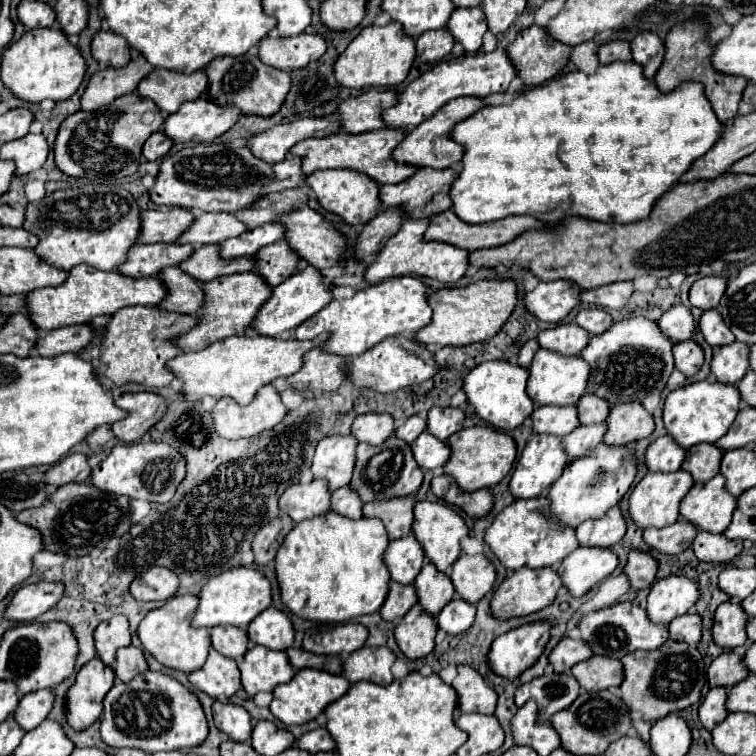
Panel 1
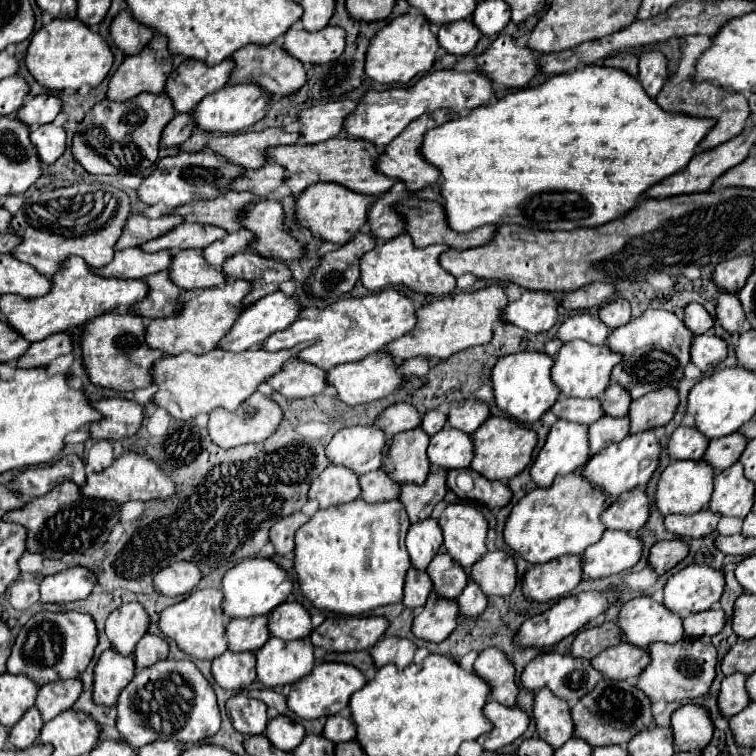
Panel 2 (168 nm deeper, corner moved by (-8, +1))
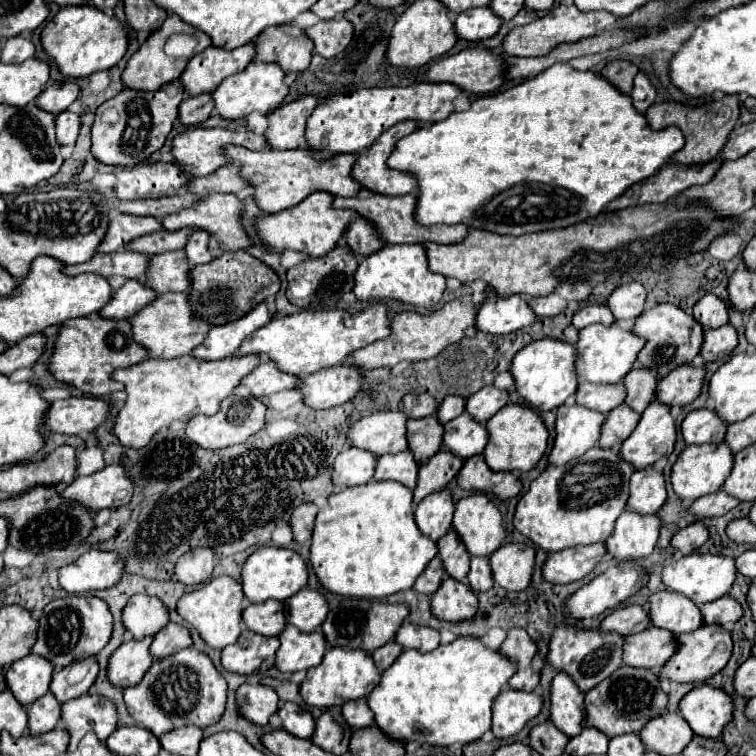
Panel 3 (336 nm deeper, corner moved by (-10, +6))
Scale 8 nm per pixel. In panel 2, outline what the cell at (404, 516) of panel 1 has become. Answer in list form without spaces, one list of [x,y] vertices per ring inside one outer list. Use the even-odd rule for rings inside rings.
[[[441,469],[439,473],[431,473],[423,485],[413,485],[413,483],[401,485],[399,501],[407,509],[407,517],[411,525],[429,519],[433,507],[445,497],[447,493],[445,475],[447,471]]]

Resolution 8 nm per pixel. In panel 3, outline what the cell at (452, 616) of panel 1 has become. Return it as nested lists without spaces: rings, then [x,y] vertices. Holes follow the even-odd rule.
[[[475,556],[471,560],[471,572],[469,572],[467,580],[469,580],[469,586],[475,592],[485,592],[495,584],[495,580],[491,576],[491,566],[489,566],[487,556]]]

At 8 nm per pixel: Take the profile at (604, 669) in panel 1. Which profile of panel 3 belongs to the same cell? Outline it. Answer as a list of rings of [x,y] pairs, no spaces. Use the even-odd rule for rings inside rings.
[[[647,628],[625,640],[625,664],[635,668],[659,668],[667,664],[675,650],[675,636],[665,628]]]

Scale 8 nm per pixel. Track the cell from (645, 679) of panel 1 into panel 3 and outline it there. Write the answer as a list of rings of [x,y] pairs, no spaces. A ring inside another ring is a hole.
[[[703,624],[695,632],[685,632],[683,636],[677,636],[677,652],[665,664],[661,678],[669,678],[673,682],[691,682],[691,684],[705,682],[707,678],[725,668],[731,654],[733,654],[731,632],[719,624]]]

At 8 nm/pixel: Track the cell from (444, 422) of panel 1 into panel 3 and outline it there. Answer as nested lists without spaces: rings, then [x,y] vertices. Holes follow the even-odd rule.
[[[487,386],[479,392],[475,392],[473,396],[467,398],[467,406],[465,410],[479,420],[481,424],[485,424],[493,414],[497,414],[505,404],[509,404],[509,394],[505,390],[499,390],[495,386]]]

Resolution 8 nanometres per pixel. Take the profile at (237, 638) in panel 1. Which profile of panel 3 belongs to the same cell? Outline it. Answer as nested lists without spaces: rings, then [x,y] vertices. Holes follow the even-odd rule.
[[[279,600],[249,604],[243,610],[243,622],[251,632],[257,632],[263,636],[279,636],[279,632],[287,626],[285,604]]]

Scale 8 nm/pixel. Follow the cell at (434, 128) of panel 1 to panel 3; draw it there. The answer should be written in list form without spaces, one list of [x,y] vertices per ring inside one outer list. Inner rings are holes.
[[[399,122],[387,132],[383,132],[383,136],[379,136],[379,140],[371,144],[371,148],[367,148],[363,154],[357,156],[355,166],[351,170],[351,178],[357,180],[363,188],[383,196],[403,196],[415,192],[417,186],[411,174],[405,176],[403,172],[391,170],[385,164],[387,156],[395,148],[395,142],[413,132],[415,128],[417,128],[415,122]]]

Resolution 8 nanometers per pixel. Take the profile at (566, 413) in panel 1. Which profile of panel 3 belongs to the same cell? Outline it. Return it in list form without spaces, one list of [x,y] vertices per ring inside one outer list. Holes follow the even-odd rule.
[[[581,382],[577,388],[577,394],[575,394],[575,400],[577,400],[577,404],[583,404],[591,410],[607,414],[613,408],[617,408],[619,404],[623,404],[625,396],[627,394],[625,394],[623,382],[619,382],[619,384],[587,384],[587,382]]]

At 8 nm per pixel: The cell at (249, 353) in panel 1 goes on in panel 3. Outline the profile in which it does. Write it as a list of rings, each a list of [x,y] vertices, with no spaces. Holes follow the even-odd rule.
[[[181,356],[175,360],[153,360],[145,358],[131,368],[121,368],[113,372],[113,380],[123,382],[127,400],[119,414],[115,416],[113,434],[125,448],[143,448],[151,438],[175,420],[187,422],[197,414],[215,414],[219,402],[227,398],[241,378],[247,376],[259,364],[259,356],[225,358],[215,362],[203,362],[193,356]]]

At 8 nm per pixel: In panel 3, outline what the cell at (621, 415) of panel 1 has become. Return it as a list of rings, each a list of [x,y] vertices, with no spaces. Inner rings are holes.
[[[681,364],[665,378],[659,380],[657,400],[669,406],[685,406],[691,404],[703,388],[705,382],[705,366],[693,368],[691,364]]]

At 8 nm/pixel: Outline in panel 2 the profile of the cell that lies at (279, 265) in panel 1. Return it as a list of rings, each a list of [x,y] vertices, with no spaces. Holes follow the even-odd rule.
[[[243,251],[229,257],[223,269],[225,269],[223,273],[233,279],[251,281],[253,291],[243,299],[245,307],[265,295],[279,291],[279,285],[293,277],[287,263],[281,263],[271,257],[261,257],[259,253],[253,253],[253,251]]]

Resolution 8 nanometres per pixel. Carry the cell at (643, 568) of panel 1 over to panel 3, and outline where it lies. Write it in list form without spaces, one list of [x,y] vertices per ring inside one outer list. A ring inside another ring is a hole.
[[[693,522],[685,528],[681,528],[673,540],[671,540],[671,546],[681,552],[681,554],[691,554],[695,552],[699,546],[703,546],[709,538],[709,530],[705,528],[703,522]]]

